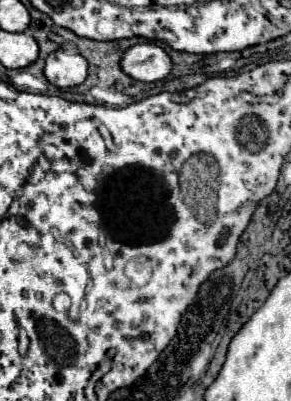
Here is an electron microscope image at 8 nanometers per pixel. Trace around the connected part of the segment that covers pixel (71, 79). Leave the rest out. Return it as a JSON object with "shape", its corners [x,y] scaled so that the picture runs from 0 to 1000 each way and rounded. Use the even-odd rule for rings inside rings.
{"shape":[[[196,125],[155,145],[148,185],[196,219],[244,219],[299,195],[299,150],[265,130]]]}

